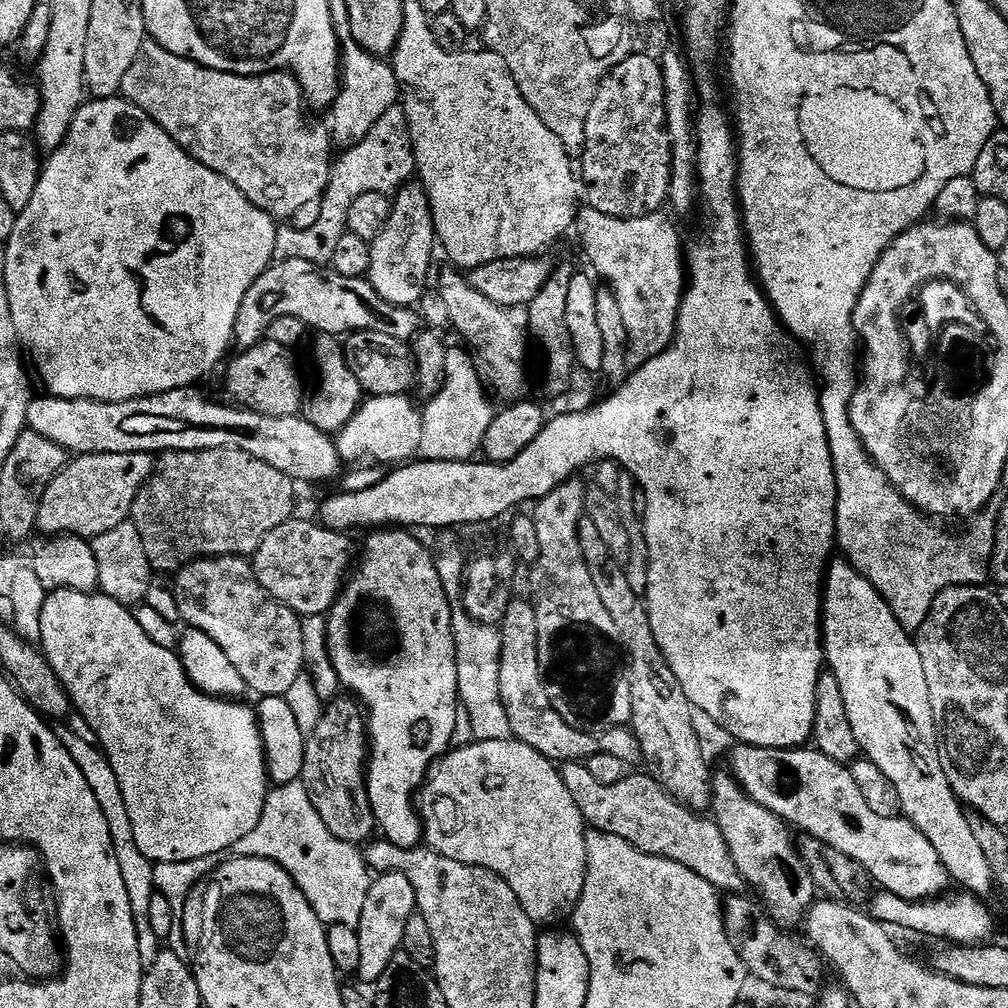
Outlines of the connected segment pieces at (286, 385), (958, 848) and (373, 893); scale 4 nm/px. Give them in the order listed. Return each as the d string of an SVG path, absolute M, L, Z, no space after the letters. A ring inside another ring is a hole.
M267 338L260 341L259 344L253 346L253 348L245 348L239 354L240 356L233 355L231 357L232 365L228 368L228 392L233 401L237 405L246 407L246 408L253 408L255 412L261 412L262 414L266 414L267 416L299 416L301 415L302 409L305 407L306 404L306 396L304 400L304 380L300 377L300 368L296 365L296 360L292 355L294 355L293 349L287 348L286 346L278 346L278 342L274 342L273 340L269 340Z
M844 558L833 559L828 565L822 639L827 671L838 678L842 702L846 702L846 718L850 718L850 727L854 730L854 738L858 738L861 753L894 784L904 819L922 830L930 846L938 850L938 858L942 858L942 866L946 866L949 881L953 885L961 884L965 893L988 898L994 892L990 863L986 862L973 837L967 821L968 812L954 794L940 761L936 719L930 706L926 670L922 670L922 654L918 654L913 637L900 625L900 620L894 618L894 610L890 610L882 594L878 594L876 587Z
M385 872L373 879L370 890L366 894L366 906L362 906L362 918L355 928L359 947L355 975L361 976L368 986L375 985L377 980L383 978L391 959L396 952L403 949L406 922L410 922L410 918L417 915L417 912L414 886L410 878L406 878L406 874Z

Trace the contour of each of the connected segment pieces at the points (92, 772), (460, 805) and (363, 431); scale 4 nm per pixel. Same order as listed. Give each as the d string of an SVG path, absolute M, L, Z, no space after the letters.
M60 727L55 729L55 733L57 738L64 743L65 750L74 758L74 762L78 762L78 770L82 770L86 782L90 782L90 790L94 790L94 798L98 798L98 806L102 806L102 814L106 814L118 866L122 866L126 894L130 894L130 910L137 916L145 915L150 908L150 898L154 898L157 892L154 882L154 865L146 858L146 854L142 854L142 850L138 850L138 842L134 842L134 826L130 826L130 814L126 811L126 801L122 798L122 786L118 786L114 766L110 766L104 753L87 735L79 736L72 728Z
M515 738L502 742L490 742L489 740L476 740L465 748L453 747L451 751L440 757L428 770L427 780L421 784L420 791L415 797L414 803L420 814L420 822L424 826L423 839L428 840L427 847L433 852L442 854L446 858L454 858L454 862L462 862L470 866L478 866L498 874L514 890L518 902L522 902L522 910L538 926L560 926L571 917L572 911L578 906L582 898L582 890L586 886L586 866L588 855L586 854L586 823L574 802L573 795L566 788L566 782L561 776L561 769L553 761L546 759L538 750L526 746Z
M411 395L368 396L360 405L354 418L350 420L336 437L336 448L341 461L360 460L369 456L381 460L388 466L400 466L411 461L420 451L424 433L424 417L421 409L411 400Z

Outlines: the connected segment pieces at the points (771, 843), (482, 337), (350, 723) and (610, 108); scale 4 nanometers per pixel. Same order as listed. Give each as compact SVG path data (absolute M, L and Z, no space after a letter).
M717 771L713 775L710 816L722 830L726 846L730 846L738 874L742 874L749 889L753 888L751 891L758 897L768 917L782 929L799 929L809 908L818 899L818 889L797 851L798 844L794 836L792 840L793 833L789 825L766 810L766 806L758 806L758 802L747 796L740 789L740 783L727 771Z
M448 266L441 274L438 290L446 301L454 332L469 344L467 347L474 353L477 368L483 370L482 379L485 385L493 393L496 391L504 402L519 402L525 399L527 392L524 391L528 388L528 352L530 356L530 340L525 329L521 325L519 328L508 317L511 315L505 309L490 302L486 294L478 294L471 279L455 267Z
M340 694L335 700L325 703L317 728L306 740L306 758L300 779L304 781L310 802L314 802L314 810L318 810L330 834L357 846L367 845L377 831L368 797L366 769L369 755L365 709L348 694Z
M636 55L625 56L604 77L586 118L582 180L594 213L615 219L657 215L668 204L672 177L664 75L655 55Z

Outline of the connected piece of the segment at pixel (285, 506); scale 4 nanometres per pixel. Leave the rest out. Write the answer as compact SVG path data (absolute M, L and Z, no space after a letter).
M246 450L165 452L155 461L152 475L137 494L130 521L141 534L142 545L153 569L160 574L175 574L196 560L213 556L255 557L266 534L293 519L296 488L297 485L282 474L282 470L274 470L274 466L262 462L262 458L254 458L254 454L246 454Z

